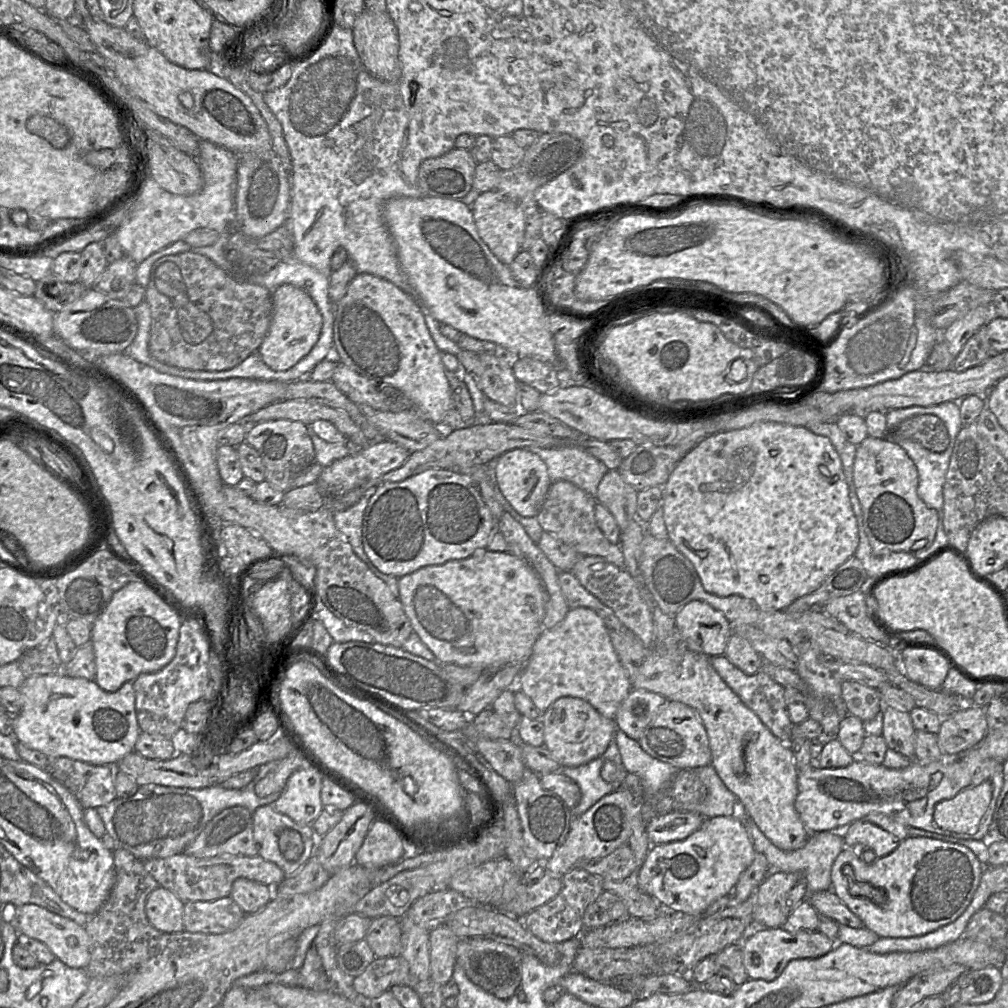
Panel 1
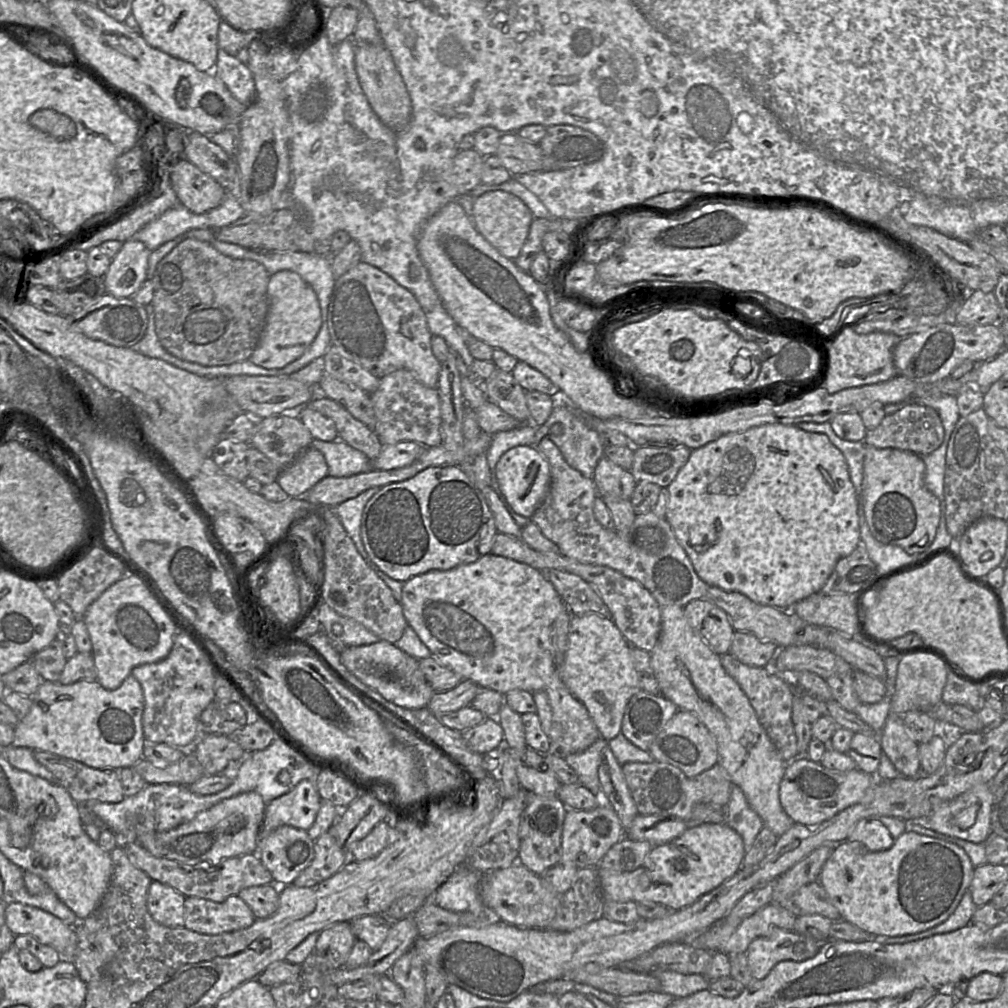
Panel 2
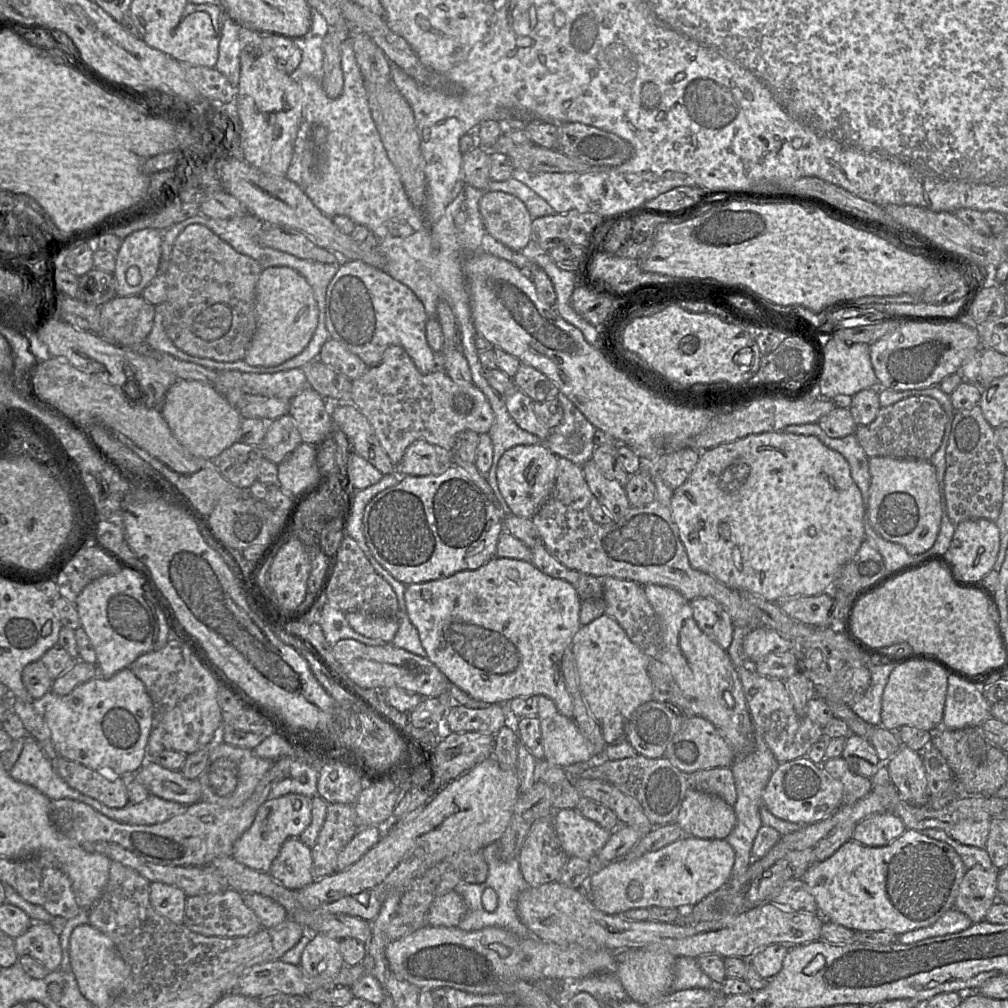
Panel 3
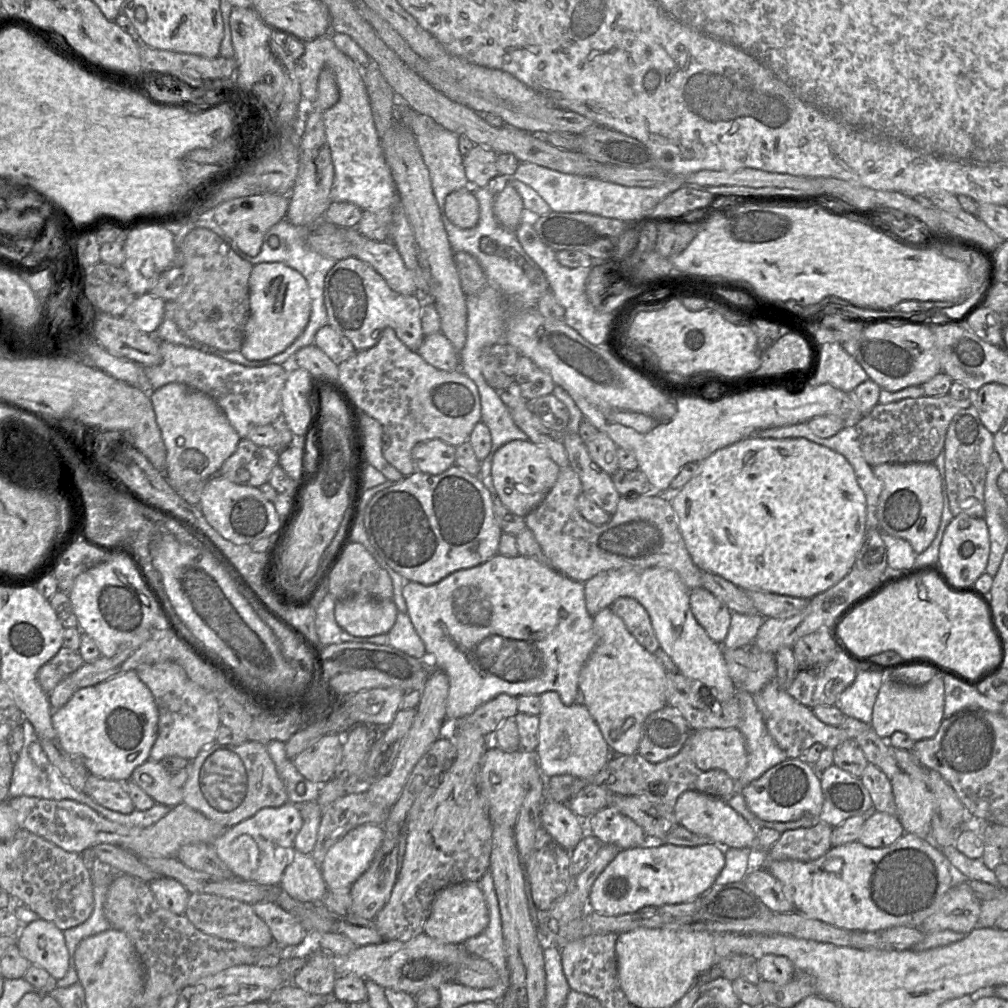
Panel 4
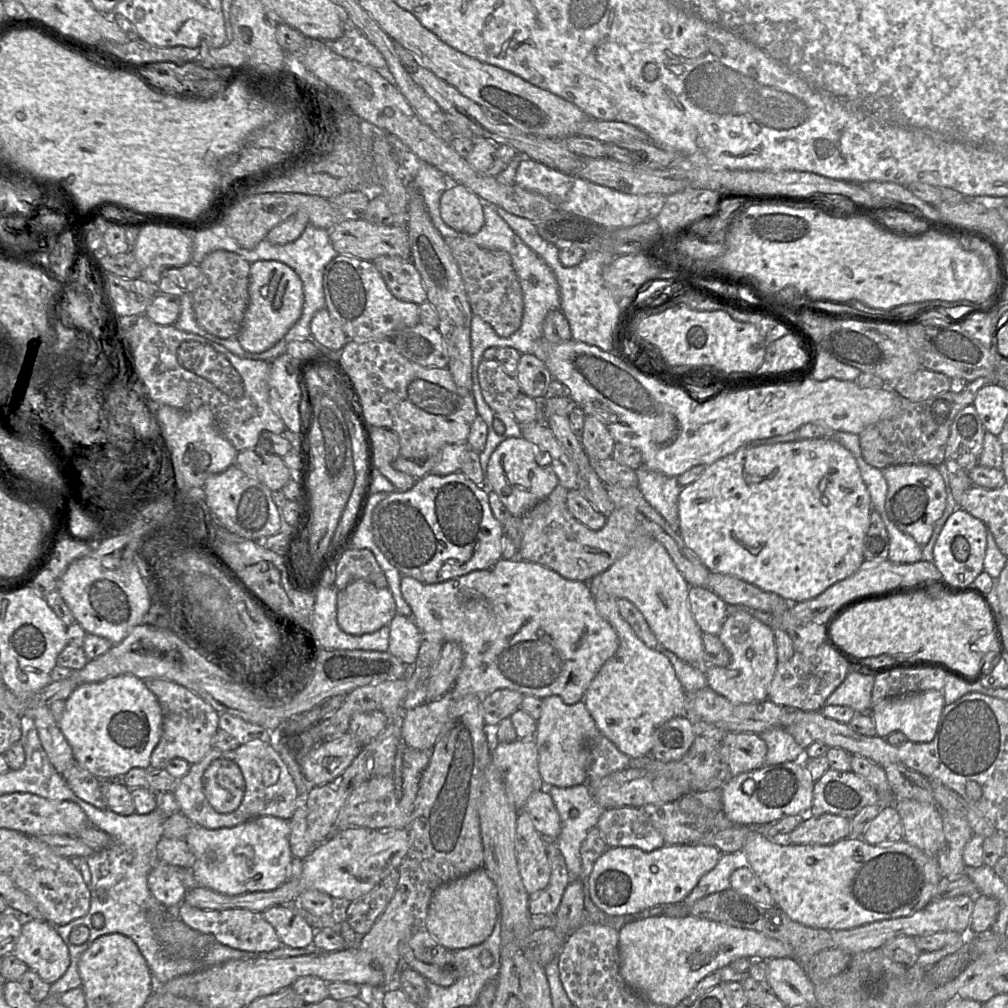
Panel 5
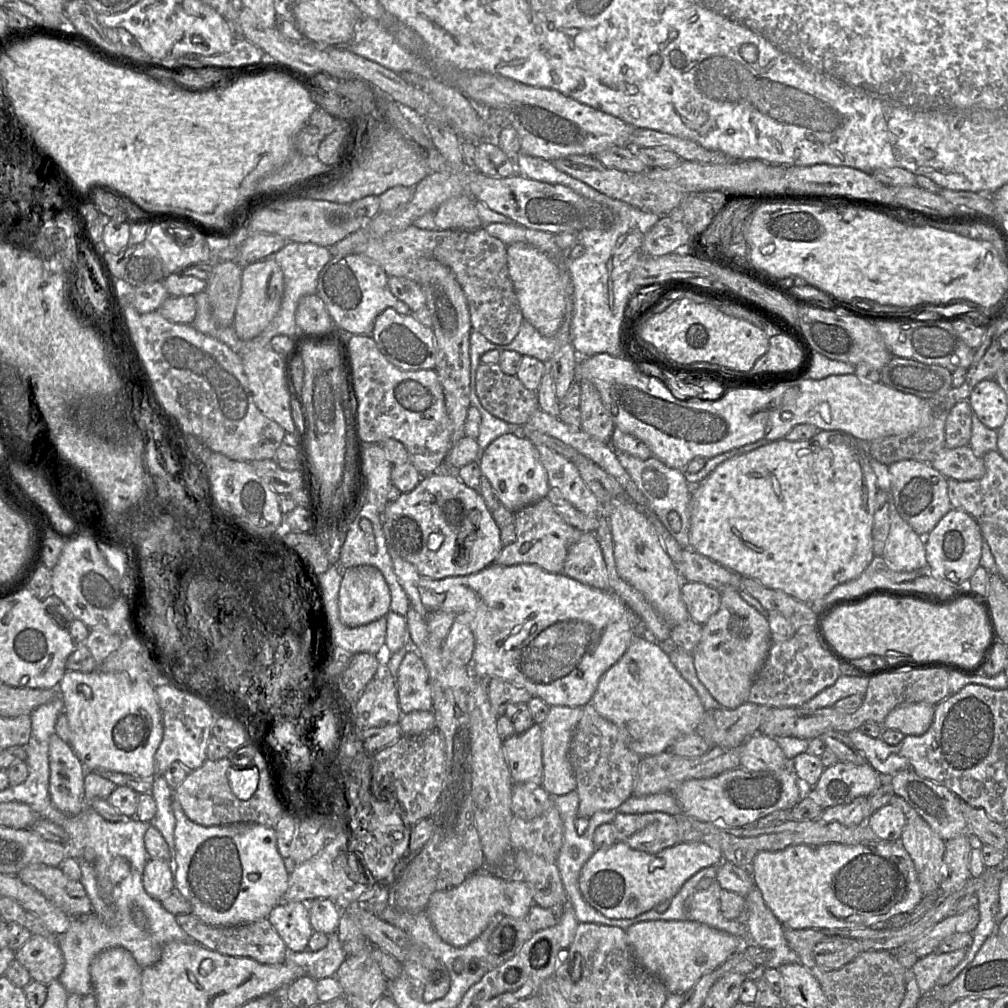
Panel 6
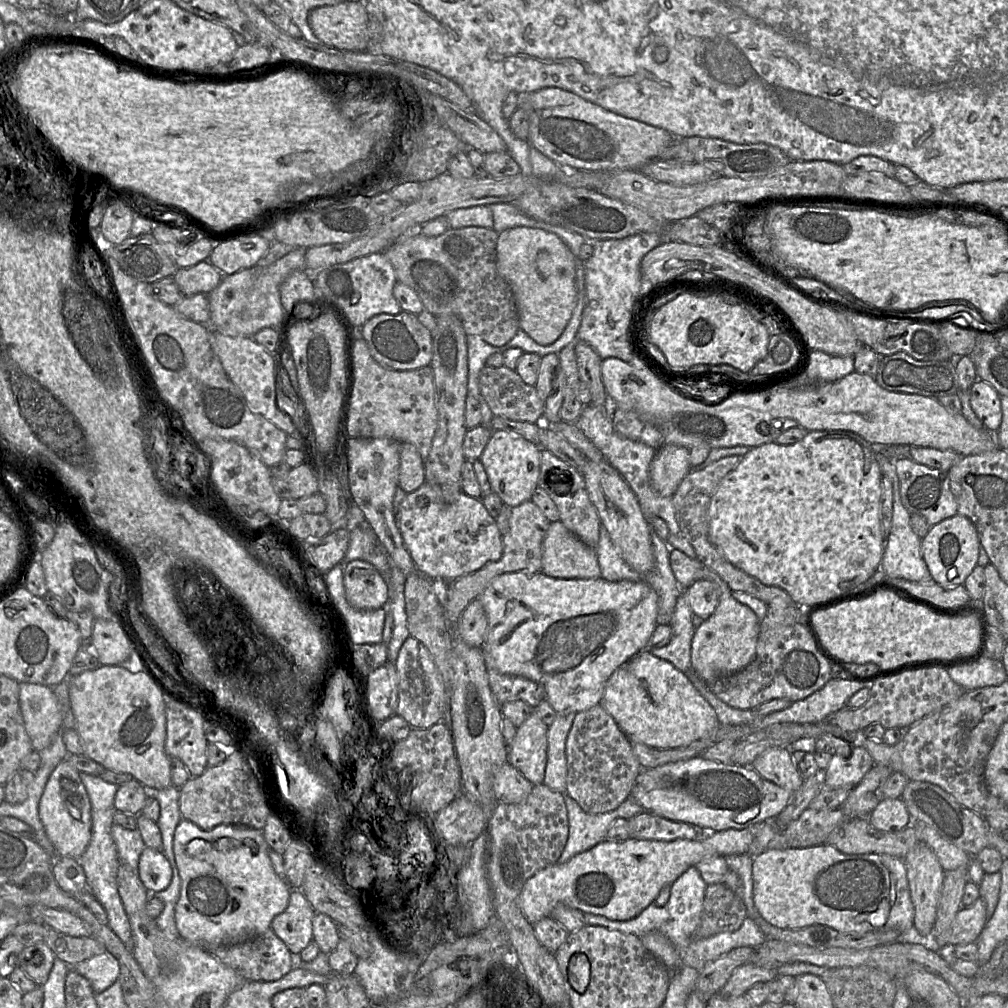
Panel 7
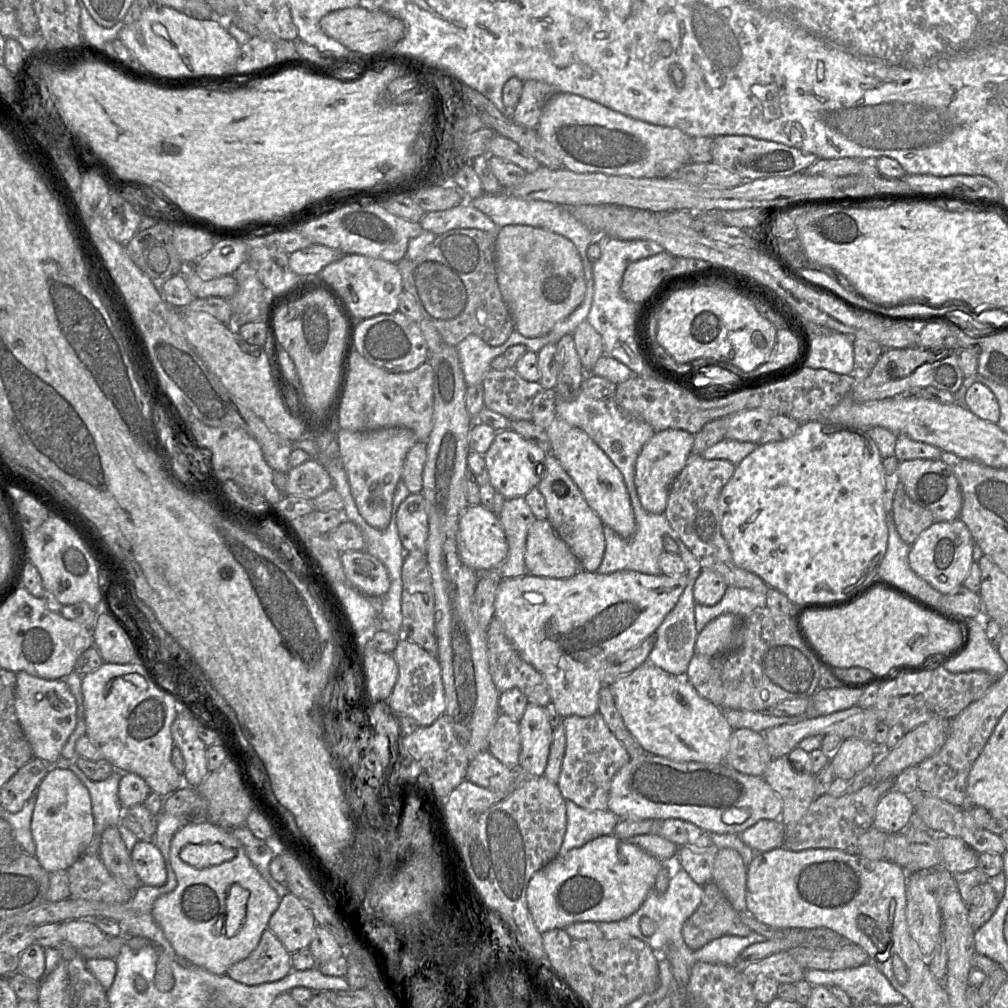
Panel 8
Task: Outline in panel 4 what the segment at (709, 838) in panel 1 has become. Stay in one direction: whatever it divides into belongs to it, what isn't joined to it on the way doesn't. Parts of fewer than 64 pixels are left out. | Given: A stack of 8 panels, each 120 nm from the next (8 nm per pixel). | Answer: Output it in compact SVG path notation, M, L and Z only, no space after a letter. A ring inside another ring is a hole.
M651 842L621 849L594 881L589 906L601 915L610 916L636 913L644 906L693 901L711 889L724 866L725 853L716 844L687 847Z

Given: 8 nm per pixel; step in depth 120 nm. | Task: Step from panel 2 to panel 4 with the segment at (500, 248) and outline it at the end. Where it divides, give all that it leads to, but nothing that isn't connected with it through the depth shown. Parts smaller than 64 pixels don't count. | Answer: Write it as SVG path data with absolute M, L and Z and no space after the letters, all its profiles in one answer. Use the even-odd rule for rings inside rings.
M498 174L484 188L494 196L493 212L497 221L503 227L515 231L524 219L524 216L528 214L524 209L520 195L508 183L509 178L512 178L512 176Z

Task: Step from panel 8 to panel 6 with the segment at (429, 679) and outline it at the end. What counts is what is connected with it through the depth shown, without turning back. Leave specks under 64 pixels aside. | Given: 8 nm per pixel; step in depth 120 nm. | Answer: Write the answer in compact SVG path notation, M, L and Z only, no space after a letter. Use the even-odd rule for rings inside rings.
M411 648L401 661L396 682L402 713L433 709L428 670L414 648Z

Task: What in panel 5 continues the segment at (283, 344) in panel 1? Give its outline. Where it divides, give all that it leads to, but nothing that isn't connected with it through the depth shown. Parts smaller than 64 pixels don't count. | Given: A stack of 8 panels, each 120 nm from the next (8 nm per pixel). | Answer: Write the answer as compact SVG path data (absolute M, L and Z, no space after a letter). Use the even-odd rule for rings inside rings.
M256 261L250 265L248 306L237 339L250 353L273 347L299 320L303 308L303 284L297 273L279 261Z

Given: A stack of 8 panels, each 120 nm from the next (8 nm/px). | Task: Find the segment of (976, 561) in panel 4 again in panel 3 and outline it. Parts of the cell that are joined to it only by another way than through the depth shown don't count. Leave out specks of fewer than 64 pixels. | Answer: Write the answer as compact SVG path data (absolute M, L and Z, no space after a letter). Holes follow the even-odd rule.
M968 519L956 524L955 531L945 555L954 566L958 578L963 580L983 579L992 569L1000 547L1000 533L994 521Z

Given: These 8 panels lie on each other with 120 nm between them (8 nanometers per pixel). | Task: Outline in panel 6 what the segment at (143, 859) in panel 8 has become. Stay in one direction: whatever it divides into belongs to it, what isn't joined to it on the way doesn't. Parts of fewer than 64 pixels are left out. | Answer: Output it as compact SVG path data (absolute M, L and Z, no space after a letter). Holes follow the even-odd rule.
M149 858L143 873L145 891L161 901L175 888L174 875L168 861Z

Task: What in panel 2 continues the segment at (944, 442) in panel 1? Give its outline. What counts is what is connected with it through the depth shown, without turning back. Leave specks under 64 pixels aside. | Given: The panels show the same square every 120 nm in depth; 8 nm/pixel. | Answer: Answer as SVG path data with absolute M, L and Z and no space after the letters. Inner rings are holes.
M912 404L886 415L876 428L867 429L864 442L877 448L896 448L924 456L936 450L943 438L944 428L938 413L931 407Z

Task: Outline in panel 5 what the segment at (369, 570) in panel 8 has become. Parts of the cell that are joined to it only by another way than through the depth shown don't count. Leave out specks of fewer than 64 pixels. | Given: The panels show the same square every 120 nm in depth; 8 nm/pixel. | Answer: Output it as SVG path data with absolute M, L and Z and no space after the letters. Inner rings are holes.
M355 580L337 593L336 620L347 634L373 633L389 625L397 614L388 587L378 588L366 580Z

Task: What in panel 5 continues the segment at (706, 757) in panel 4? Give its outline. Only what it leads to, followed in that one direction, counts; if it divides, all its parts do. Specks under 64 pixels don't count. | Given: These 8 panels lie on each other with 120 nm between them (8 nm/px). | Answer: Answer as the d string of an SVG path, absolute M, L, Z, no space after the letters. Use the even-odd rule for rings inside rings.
M728 732L721 755L729 765L730 776L761 768L765 765L767 745L758 735L750 732Z

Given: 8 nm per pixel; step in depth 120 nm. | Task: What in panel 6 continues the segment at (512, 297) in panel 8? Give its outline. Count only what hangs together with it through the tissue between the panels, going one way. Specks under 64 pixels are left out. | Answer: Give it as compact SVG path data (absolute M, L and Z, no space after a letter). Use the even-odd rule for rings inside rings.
M525 242L507 246L507 265L524 320L542 336L552 337L565 314L566 299L562 272L546 253Z

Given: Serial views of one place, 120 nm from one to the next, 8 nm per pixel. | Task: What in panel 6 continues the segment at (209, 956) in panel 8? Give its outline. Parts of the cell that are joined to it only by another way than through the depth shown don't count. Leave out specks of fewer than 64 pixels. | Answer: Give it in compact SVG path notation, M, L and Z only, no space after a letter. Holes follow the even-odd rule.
M175 795L172 798L172 811L175 817L177 862L175 888L189 900L191 914L211 926L236 926L267 918L272 909L282 903L288 888L289 874L277 849L274 828L255 823L204 827L188 819Z

